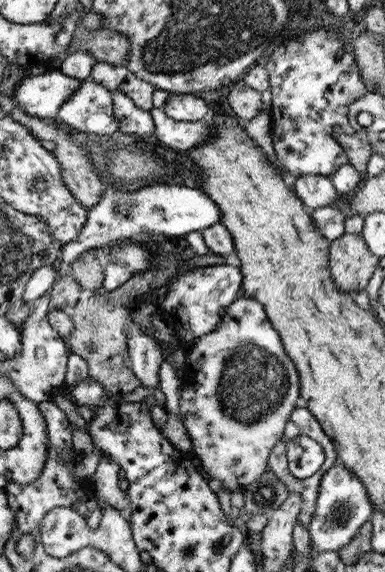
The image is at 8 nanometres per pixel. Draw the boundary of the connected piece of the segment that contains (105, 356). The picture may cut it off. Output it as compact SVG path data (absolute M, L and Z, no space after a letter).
M101 292L93 293L86 307L76 306L71 310L70 318L74 331L65 337L70 352L82 357L89 368L89 376L98 384L102 384L112 396L124 396L141 386L132 372L128 354L128 337L126 329L132 322L131 309L121 303L109 300Z

